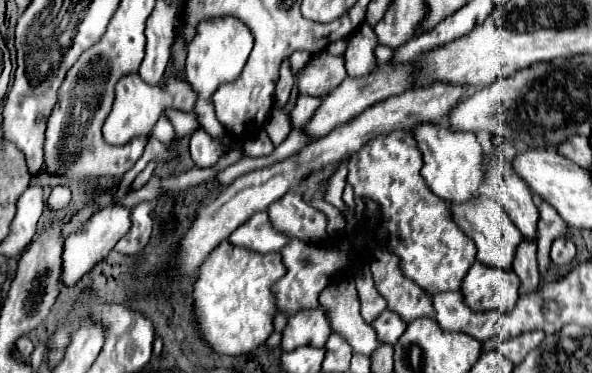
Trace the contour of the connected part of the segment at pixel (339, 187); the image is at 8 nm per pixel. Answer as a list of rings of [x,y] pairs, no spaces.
[[[341,163],[341,165],[335,169],[335,173],[327,179],[327,193],[323,195],[327,203],[339,207],[341,211],[347,209],[345,203],[343,203],[343,199],[341,199],[343,187],[345,187],[345,177],[347,177],[347,163]]]

